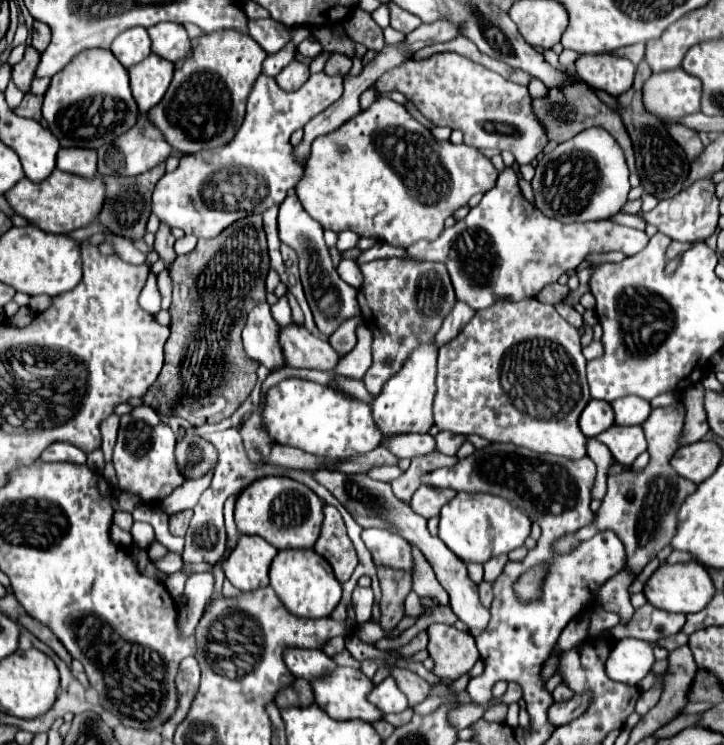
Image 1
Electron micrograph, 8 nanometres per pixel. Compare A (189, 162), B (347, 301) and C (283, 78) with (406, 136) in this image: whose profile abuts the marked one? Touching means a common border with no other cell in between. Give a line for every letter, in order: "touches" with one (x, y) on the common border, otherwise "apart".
A: touches (300, 178)
B: touches (306, 211)
C: apart

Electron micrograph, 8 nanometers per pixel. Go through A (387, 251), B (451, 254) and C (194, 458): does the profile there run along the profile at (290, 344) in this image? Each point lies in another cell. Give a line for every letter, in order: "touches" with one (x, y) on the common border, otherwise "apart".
A: apart
B: apart
C: apart

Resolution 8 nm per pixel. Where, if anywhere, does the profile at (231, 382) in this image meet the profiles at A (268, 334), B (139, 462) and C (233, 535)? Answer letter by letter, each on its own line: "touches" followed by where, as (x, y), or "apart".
A: touches (241, 335)
B: touches (151, 407)
C: apart

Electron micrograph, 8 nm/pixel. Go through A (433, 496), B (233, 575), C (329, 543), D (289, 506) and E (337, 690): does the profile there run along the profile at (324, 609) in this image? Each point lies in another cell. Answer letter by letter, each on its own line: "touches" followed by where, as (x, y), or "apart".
A: apart
B: touches (269, 568)
C: touches (328, 564)
D: touches (295, 548)
E: apart

